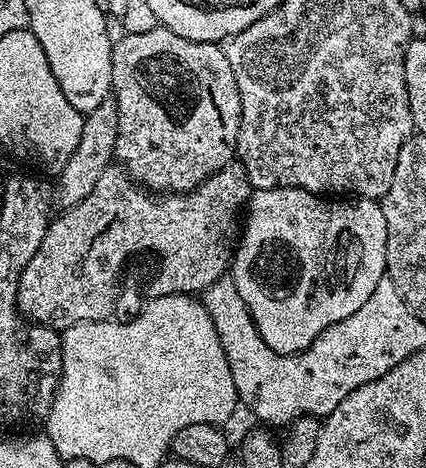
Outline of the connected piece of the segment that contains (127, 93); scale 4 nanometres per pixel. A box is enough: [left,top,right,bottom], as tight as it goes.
[112,25,242,193]

